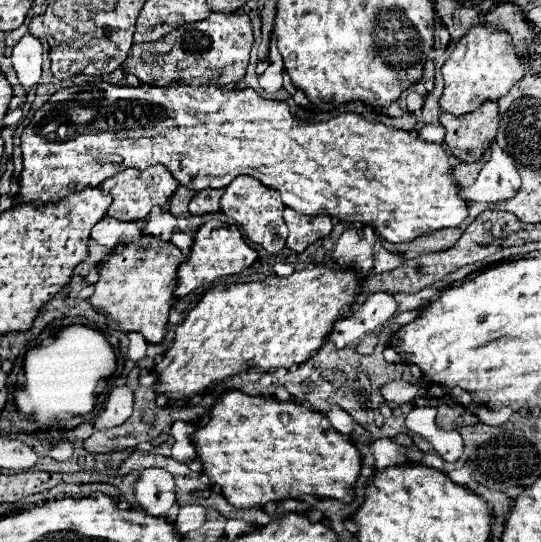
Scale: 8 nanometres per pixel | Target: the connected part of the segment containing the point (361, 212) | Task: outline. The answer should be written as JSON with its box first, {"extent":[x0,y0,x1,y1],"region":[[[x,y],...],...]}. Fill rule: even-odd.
{"extent":[18,82,468,242],"region":[[[86,82],[82,86],[70,86],[70,88],[62,88],[56,94],[50,96],[50,100],[34,114],[32,122],[24,128],[22,136],[22,158],[24,158],[24,170],[20,176],[20,194],[18,194],[18,202],[32,202],[32,200],[42,200],[42,202],[50,202],[50,200],[62,200],[64,196],[72,194],[72,192],[80,192],[84,188],[96,188],[100,186],[106,178],[114,176],[120,170],[126,168],[138,168],[138,170],[146,170],[148,166],[154,164],[162,164],[170,170],[170,174],[186,188],[190,190],[206,190],[206,188],[226,188],[236,176],[240,174],[248,174],[258,178],[262,184],[266,184],[268,188],[274,188],[280,192],[282,202],[306,216],[318,216],[318,214],[326,214],[332,218],[338,218],[342,222],[362,222],[364,226],[372,226],[380,238],[388,240],[388,242],[412,242],[418,236],[424,234],[432,234],[436,230],[442,228],[454,228],[458,226],[466,216],[468,216],[468,204],[466,200],[460,196],[460,186],[456,184],[456,180],[452,178],[452,164],[450,164],[450,154],[444,150],[442,144],[430,144],[424,142],[416,136],[416,132],[406,132],[406,130],[398,130],[394,126],[386,126],[386,124],[372,124],[366,122],[362,116],[358,114],[340,114],[328,122],[320,122],[320,124],[308,124],[308,122],[300,122],[294,120],[294,116],[288,110],[286,102],[278,102],[278,100],[266,100],[262,96],[258,96],[252,88],[244,88],[244,90],[226,90],[226,88],[218,88],[218,86],[202,86],[202,88],[194,88],[194,86],[184,86],[184,84],[170,84],[166,88],[158,88],[158,86],[112,86],[108,82]],[[104,120],[106,122],[106,130],[98,130],[98,126],[94,126],[96,122]]]}

